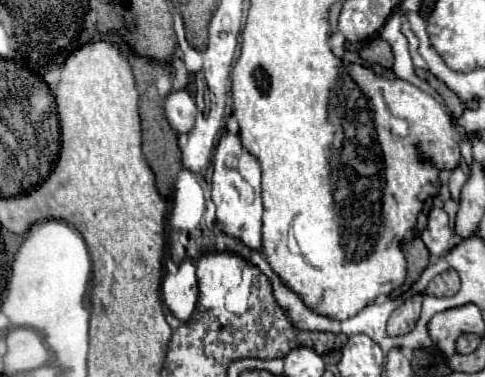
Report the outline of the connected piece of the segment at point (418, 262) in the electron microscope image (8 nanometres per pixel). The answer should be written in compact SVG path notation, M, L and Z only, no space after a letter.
M415 237L411 243L403 243L403 251L405 251L405 257L407 257L407 281L397 291L393 291L391 297L403 295L419 279L423 269L429 265L429 251L419 237Z

